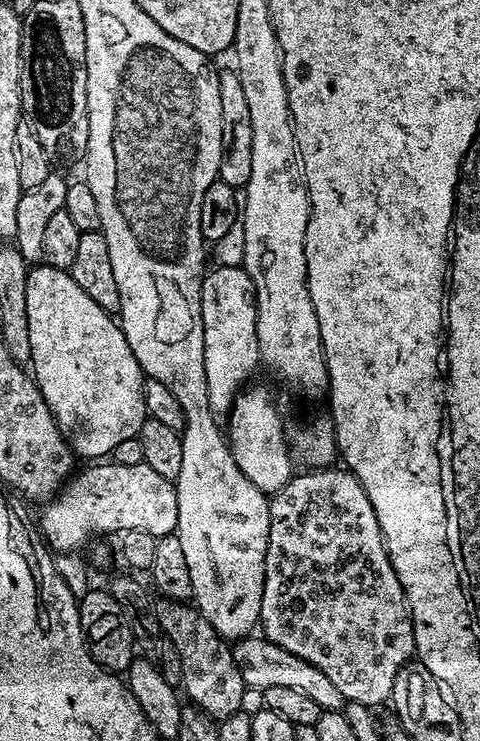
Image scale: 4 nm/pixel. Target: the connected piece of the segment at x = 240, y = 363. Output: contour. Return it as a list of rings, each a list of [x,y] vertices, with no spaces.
[[[213,267],[205,275],[200,291],[206,386],[213,412],[224,414],[231,409],[238,393],[261,367],[256,325],[256,291],[243,267]]]

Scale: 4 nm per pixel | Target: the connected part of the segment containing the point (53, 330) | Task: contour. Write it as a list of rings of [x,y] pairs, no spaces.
[[[43,262],[29,267],[28,277],[26,278],[26,318],[30,321],[30,372],[34,377],[36,384],[40,388],[42,398],[46,398],[46,406],[54,414],[58,422],[58,430],[64,436],[64,440],[72,447],[73,453],[77,457],[89,456],[89,461],[96,462],[101,458],[111,457],[114,446],[119,446],[121,442],[134,440],[139,437],[145,420],[149,419],[146,398],[144,397],[145,374],[140,368],[138,358],[134,358],[134,350],[130,350],[130,342],[126,342],[126,334],[121,330],[117,317],[111,312],[102,310],[78,282],[74,282],[71,271],[62,268],[52,268],[49,264]]]

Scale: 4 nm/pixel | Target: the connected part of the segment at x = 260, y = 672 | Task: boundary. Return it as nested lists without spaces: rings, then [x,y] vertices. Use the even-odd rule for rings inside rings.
[[[249,634],[231,645],[232,657],[242,674],[245,685],[249,688],[266,689],[270,686],[287,686],[314,698],[322,710],[343,709],[346,701],[344,695],[334,687],[334,682],[322,674],[310,662],[290,654],[290,650],[282,650],[282,646],[274,646],[274,642],[264,639],[260,634]]]

